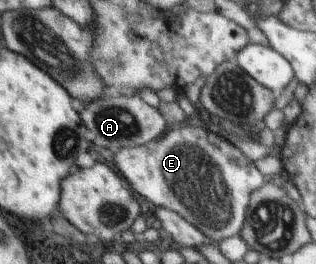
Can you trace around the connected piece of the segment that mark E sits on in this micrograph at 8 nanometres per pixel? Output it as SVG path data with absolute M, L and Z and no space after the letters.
M194 122L174 130L169 129L161 138L152 140L149 144L120 148L114 155L113 168L130 182L132 190L144 196L156 207L176 212L183 220L212 238L213 242L220 242L241 233L251 195L266 183L254 162L228 139L210 133L206 126Z

